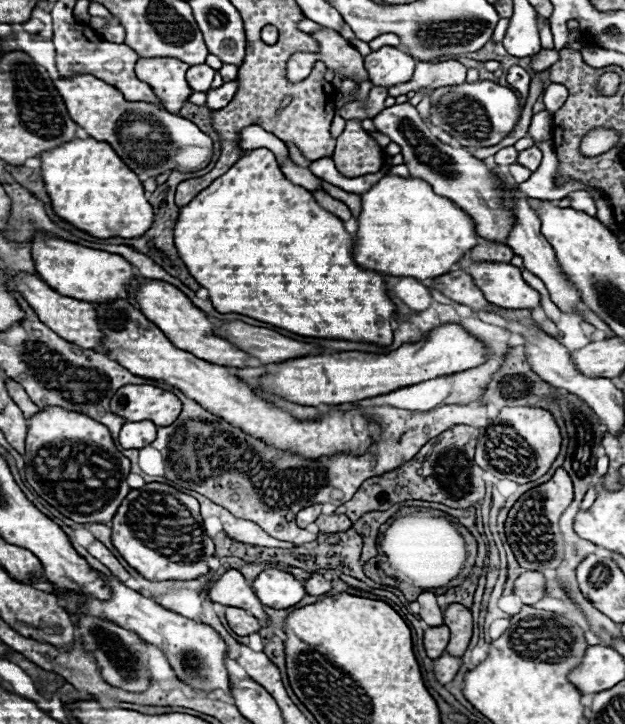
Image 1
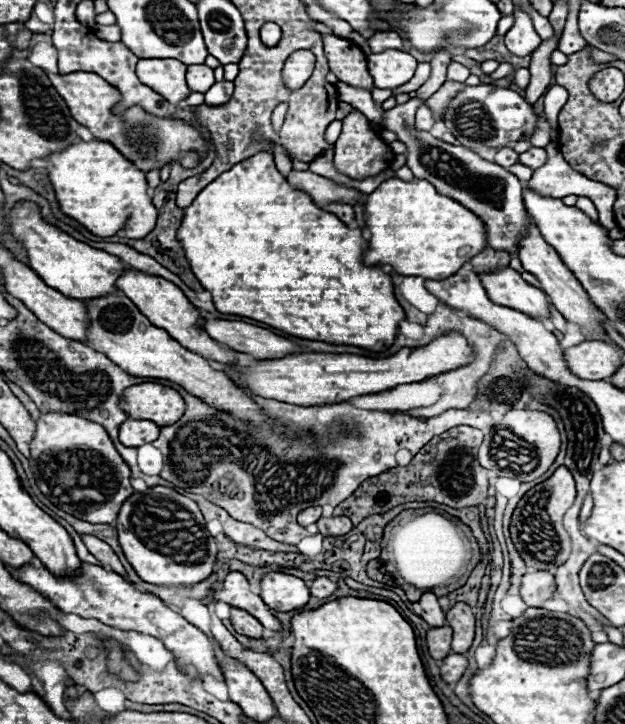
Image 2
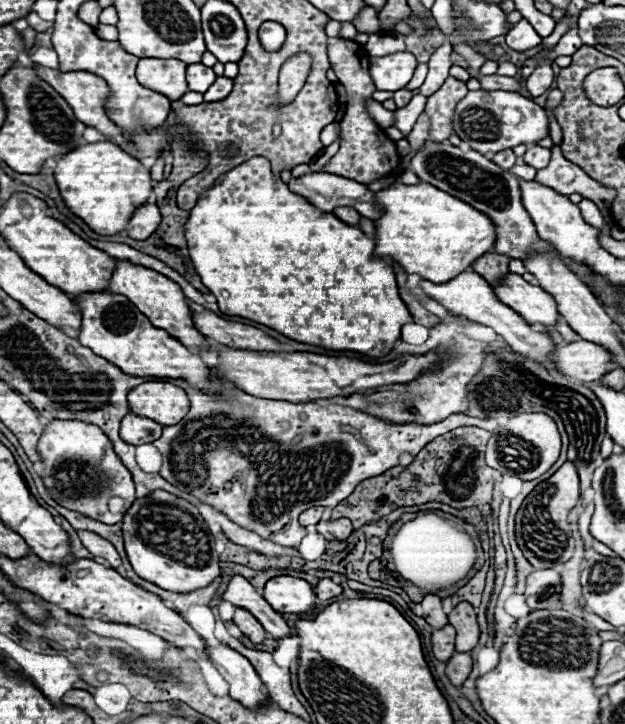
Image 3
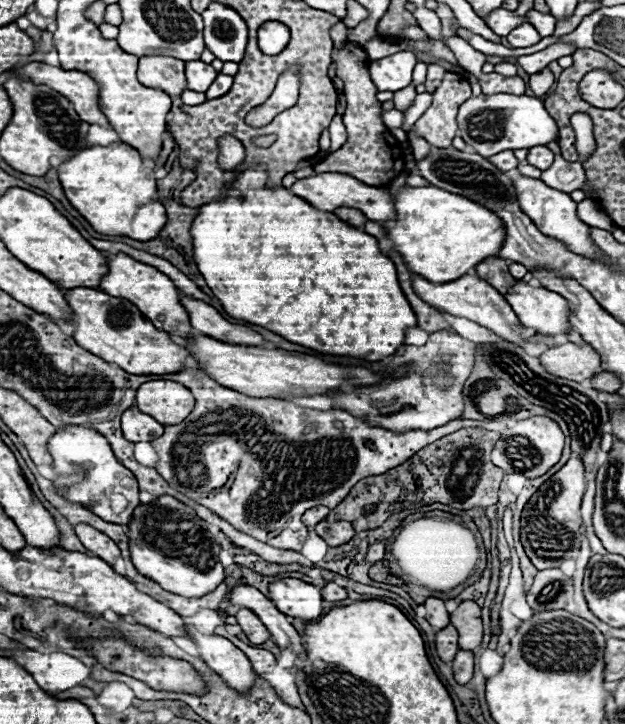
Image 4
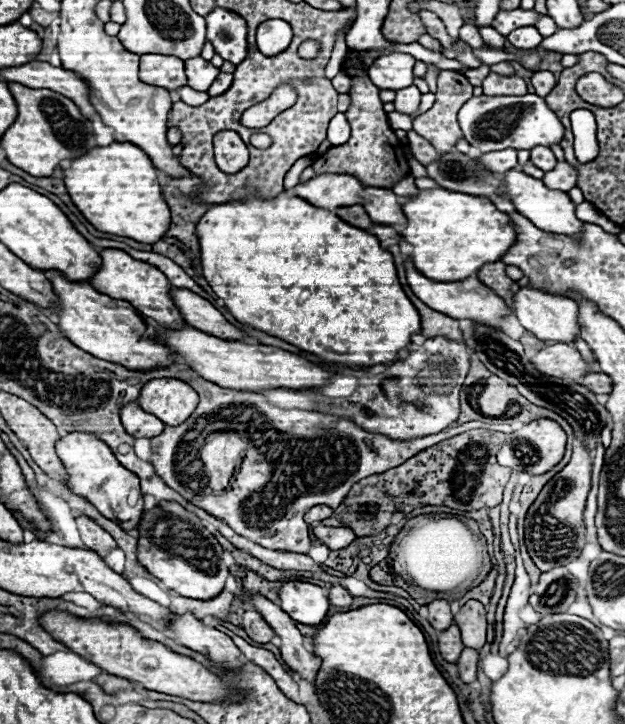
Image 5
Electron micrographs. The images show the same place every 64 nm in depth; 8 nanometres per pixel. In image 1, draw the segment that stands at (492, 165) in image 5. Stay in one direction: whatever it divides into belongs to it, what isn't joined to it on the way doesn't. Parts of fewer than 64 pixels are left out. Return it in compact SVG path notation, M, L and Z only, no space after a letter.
M506 146L506 148L502 148L500 152L496 152L494 160L496 160L498 166L506 168L506 166L510 166L510 164L516 162L516 156L518 156L518 150L516 150L514 146Z

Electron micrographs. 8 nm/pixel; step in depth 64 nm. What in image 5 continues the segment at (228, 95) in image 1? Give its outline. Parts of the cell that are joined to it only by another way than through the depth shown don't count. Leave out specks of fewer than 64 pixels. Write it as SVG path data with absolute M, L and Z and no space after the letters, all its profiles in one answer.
M220 72L218 78L214 80L214 84L208 88L208 94L210 94L210 96L218 96L218 94L226 92L226 88L230 88L230 84L232 84L232 74Z

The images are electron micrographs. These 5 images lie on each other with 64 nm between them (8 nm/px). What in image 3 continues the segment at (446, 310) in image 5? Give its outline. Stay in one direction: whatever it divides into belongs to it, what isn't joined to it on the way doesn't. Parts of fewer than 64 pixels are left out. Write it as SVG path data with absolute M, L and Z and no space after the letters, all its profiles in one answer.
M468 270L468 272L460 272L454 280L448 280L446 284L430 284L430 280L422 280L420 286L426 292L426 296L440 302L448 312L462 314L472 322L494 328L496 334L500 334L512 346L514 352L522 352L522 356L542 364L542 368L546 368L550 372L556 370L554 362L550 360L550 352L554 352L554 348L556 348L550 334L544 332L544 330L534 330L532 324L524 324L524 320L522 320L522 316L518 316L518 312L514 312L512 308L508 308L506 304L502 304L494 296L492 288L488 286L488 282L480 274Z

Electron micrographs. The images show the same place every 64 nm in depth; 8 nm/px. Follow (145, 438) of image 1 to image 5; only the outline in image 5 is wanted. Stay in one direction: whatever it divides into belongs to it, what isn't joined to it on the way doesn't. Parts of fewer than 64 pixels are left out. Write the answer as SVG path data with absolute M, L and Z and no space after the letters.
M130 402L122 408L122 426L132 438L154 438L162 432L164 424L140 408L138 402Z

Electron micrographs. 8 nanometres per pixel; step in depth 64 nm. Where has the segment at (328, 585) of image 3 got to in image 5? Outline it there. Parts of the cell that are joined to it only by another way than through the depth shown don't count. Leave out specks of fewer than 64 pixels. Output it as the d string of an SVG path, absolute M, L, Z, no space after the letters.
M334 584L334 586L330 588L330 592L328 592L328 600L330 600L330 604L334 604L334 606L342 606L342 608L348 608L348 606L352 604L352 596L348 594L348 590L342 588L342 586L338 586L338 584Z

